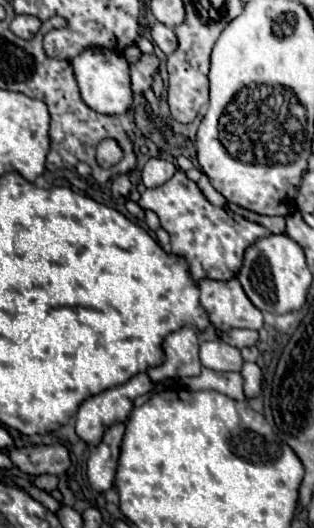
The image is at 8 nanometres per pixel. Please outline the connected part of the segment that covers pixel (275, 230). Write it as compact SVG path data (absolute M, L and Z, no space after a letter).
M227 202L225 208L233 210L235 214L239 214L239 216L243 216L243 218L247 218L247 220L253 220L253 222L265 226L271 234L283 234L283 232L285 232L285 218L283 218L283 216L261 216L261 214L249 212L249 210L245 210L245 208L239 208L239 206L231 204L231 202Z

